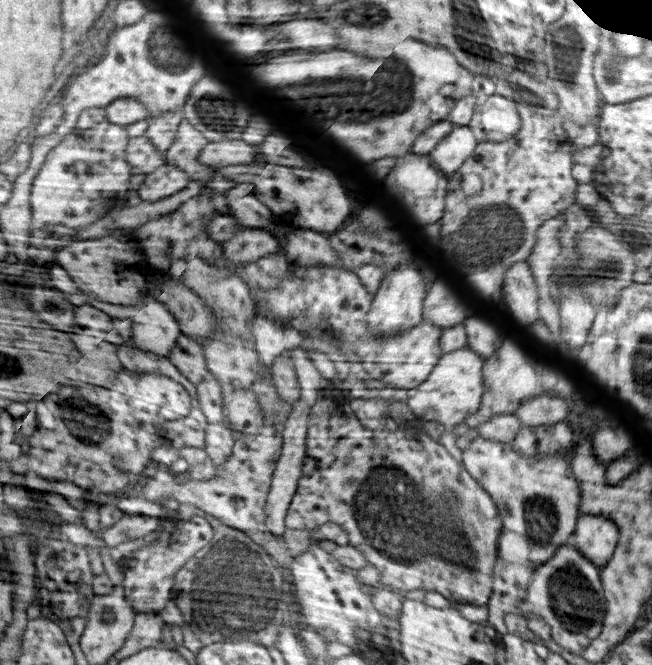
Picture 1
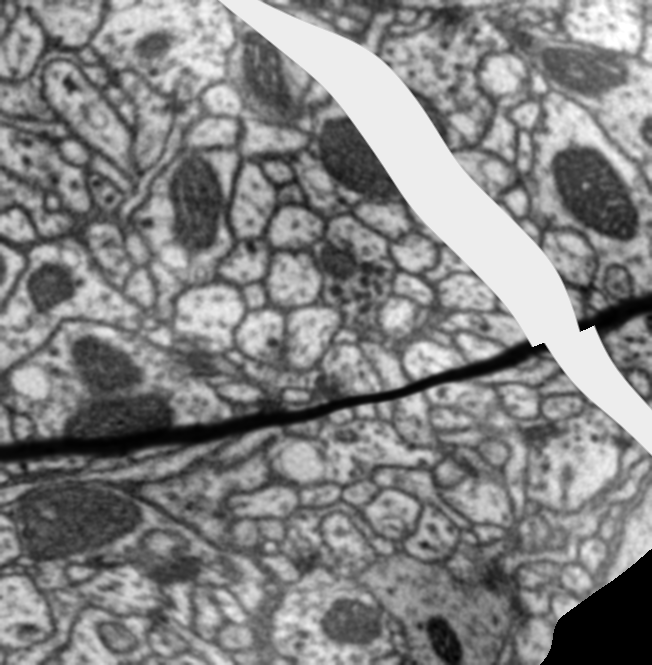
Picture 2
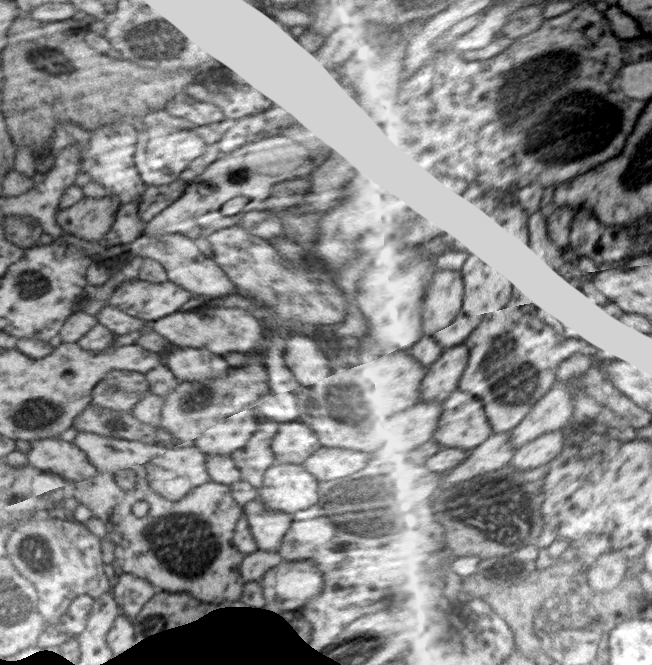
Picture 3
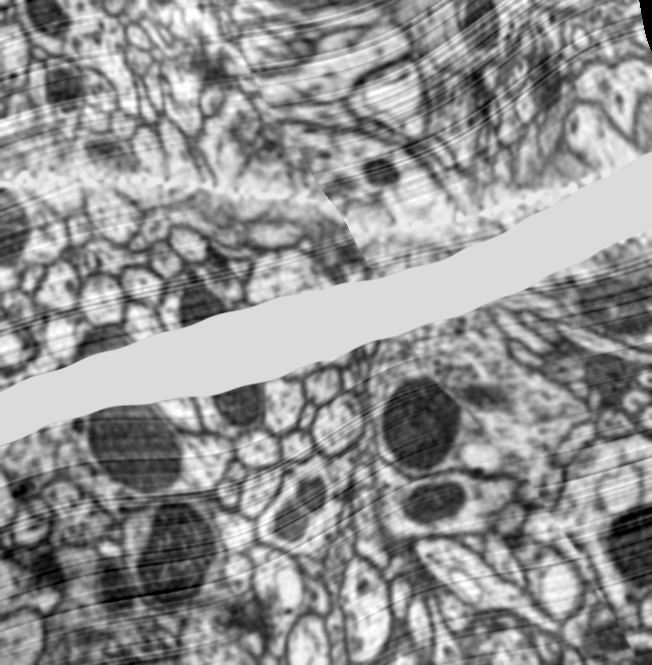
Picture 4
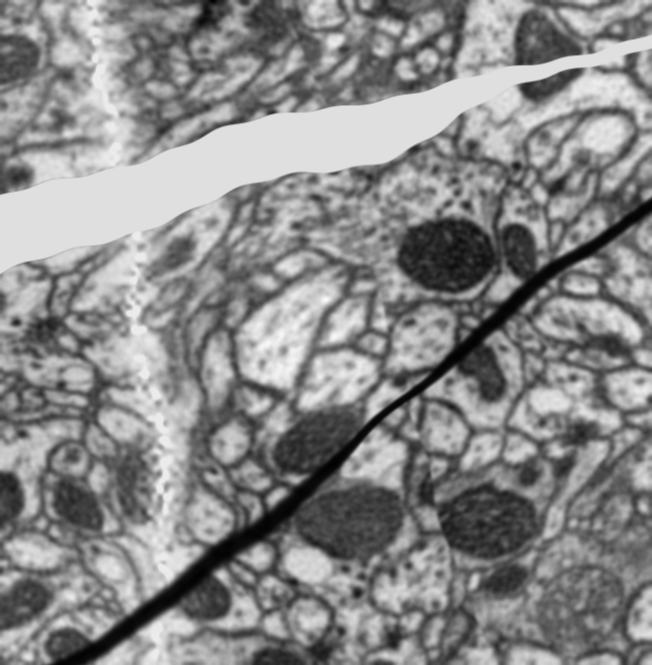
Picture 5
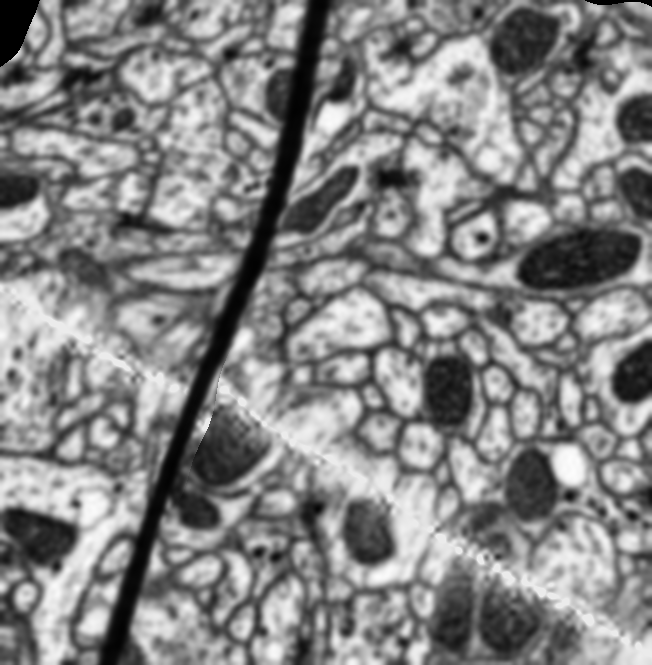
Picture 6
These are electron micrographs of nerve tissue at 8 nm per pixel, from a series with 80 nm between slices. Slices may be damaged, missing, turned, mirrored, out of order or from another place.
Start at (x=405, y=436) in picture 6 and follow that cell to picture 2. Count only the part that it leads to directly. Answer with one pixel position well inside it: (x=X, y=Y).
(x=293, y=227)

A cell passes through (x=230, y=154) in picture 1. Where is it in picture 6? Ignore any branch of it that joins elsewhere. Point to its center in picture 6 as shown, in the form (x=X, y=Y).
(x=629, y=105)

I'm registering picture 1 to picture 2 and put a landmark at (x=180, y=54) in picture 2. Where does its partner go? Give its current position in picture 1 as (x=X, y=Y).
(x=632, y=351)

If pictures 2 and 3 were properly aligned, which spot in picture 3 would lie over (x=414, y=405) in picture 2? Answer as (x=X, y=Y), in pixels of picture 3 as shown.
(x=189, y=270)

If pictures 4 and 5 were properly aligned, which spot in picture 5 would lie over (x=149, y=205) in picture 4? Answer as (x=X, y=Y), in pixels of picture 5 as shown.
(x=189, y=473)

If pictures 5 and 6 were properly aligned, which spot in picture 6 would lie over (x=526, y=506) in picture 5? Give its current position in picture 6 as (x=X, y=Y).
(x=485, y=634)

